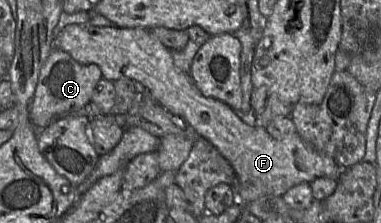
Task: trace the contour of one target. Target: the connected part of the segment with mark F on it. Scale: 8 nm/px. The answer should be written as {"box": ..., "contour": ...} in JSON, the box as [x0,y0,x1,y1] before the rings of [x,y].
{"box":[54,22,342,206],"contour":[[[88,22],[70,24],[55,36],[54,47],[65,51],[82,65],[97,64],[101,69],[103,79],[115,82],[121,78],[129,78],[140,82],[158,104],[169,112],[182,117],[200,137],[208,140],[233,167],[235,182],[230,186],[233,187],[237,197],[237,203],[234,204],[245,206],[262,196],[283,196],[291,187],[300,183],[310,184],[321,177],[338,179],[342,167],[332,158],[315,150],[297,132],[277,140],[270,136],[265,128],[249,126],[244,123],[233,109],[224,102],[204,96],[195,86],[190,76],[175,66],[170,50],[149,30],[143,28],[97,27],[90,25]]]}

